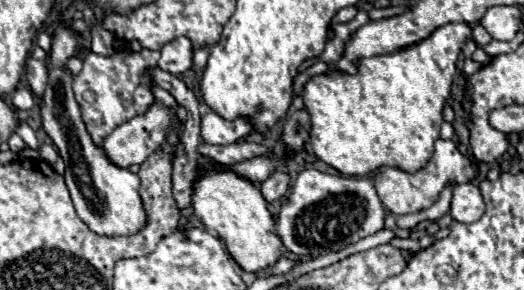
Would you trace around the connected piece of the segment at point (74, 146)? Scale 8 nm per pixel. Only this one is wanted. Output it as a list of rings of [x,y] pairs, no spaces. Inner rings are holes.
[[[58,22],[52,34],[52,46],[48,54],[48,84],[42,94],[42,126],[46,134],[58,148],[58,154],[66,162],[64,180],[70,190],[74,208],[78,216],[90,226],[92,232],[102,236],[120,236],[120,234],[134,234],[146,222],[146,212],[142,208],[142,200],[138,194],[140,178],[126,168],[120,168],[108,160],[102,146],[98,146],[90,136],[82,120],[80,106],[76,104],[72,92],[72,72],[66,68],[66,62],[78,52],[78,36],[76,32],[66,26],[68,22]]]

